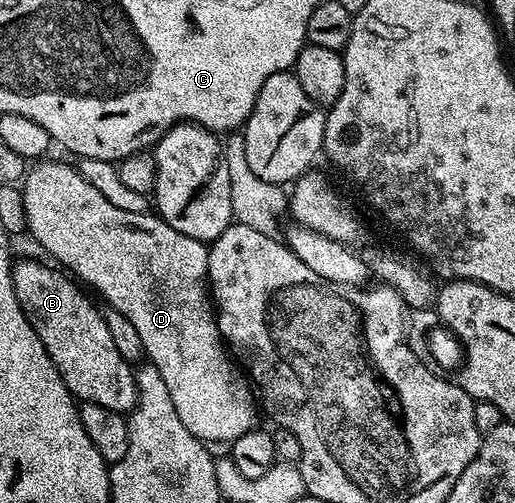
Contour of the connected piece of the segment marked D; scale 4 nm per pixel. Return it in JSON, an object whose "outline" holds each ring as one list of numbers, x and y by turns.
{"outline":[[35,162,25,172,20,187,28,235,55,259,55,264,63,263,58,265,75,280,85,284,91,292,99,291,106,298,105,306,109,310,124,313,124,317,136,325,145,358,160,369,160,377,164,377,164,385,168,385,168,394,172,396,172,405,176,405,176,413,180,413,180,421,184,421,188,433,210,445,229,445,244,437,244,433,255,430,260,416,255,392,218,331,216,311,208,294,206,270,210,262,207,244,184,237,184,233,176,233,176,229,159,219,157,214,124,213,124,209,116,209,112,201,105,200,92,185,88,185,88,181,84,181,75,166,46,162]]}

